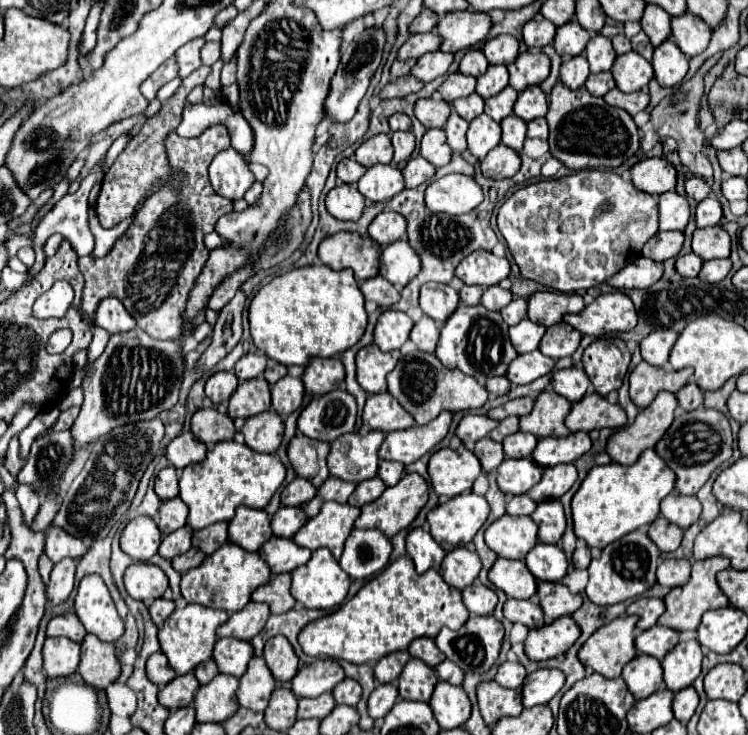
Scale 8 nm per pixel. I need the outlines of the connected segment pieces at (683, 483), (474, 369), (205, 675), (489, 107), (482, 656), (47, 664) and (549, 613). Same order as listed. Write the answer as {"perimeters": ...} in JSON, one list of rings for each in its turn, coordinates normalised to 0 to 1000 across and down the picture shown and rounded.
{"perimeters":[[[[933,554],[909,562],[888,595],[877,605],[877,616],[904,644],[904,668],[912,673],[930,673],[930,668],[949,652],[949,646],[979,622],[979,586],[973,567],[957,556]]],[[[615,415],[594,439],[588,450],[588,464],[583,472],[583,483],[594,499],[615,502],[620,510],[634,513],[639,521],[650,521],[652,513],[676,510],[682,491],[693,486],[693,478],[684,472],[679,459],[679,442],[671,429],[663,423],[652,423],[644,415],[620,418]]],[[[278,897],[278,902],[267,902],[267,907],[262,907],[259,918],[267,927],[267,932],[275,932],[291,918],[291,907],[289,907],[289,902],[283,902],[283,897]]],[[[676,118],[668,129],[655,132],[655,135],[650,137],[647,154],[655,156],[663,167],[668,167],[674,159],[684,156],[684,146],[687,146],[687,140],[690,140],[690,132],[693,132],[693,127],[690,127],[684,118]]],[[[628,837],[628,842],[612,859],[594,853],[583,867],[583,878],[620,916],[650,916],[655,913],[655,907],[663,902],[668,891],[671,869],[674,869],[674,853],[668,845],[663,845],[658,837],[650,837],[650,839]]],[[[61,869],[59,883],[59,913],[70,924],[94,921],[102,916],[107,902],[107,878],[96,875],[94,869]]],[[[719,793],[719,812],[722,826],[727,829],[730,850],[746,839],[765,837],[778,823],[778,812],[762,807],[754,793]]]]}

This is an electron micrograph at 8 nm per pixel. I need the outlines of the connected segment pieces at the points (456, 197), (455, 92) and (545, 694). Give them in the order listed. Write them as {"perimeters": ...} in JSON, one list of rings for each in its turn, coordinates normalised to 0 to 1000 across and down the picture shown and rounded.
{"perimeters":[[[[596,238],[570,257],[570,279],[580,290],[620,293],[644,276],[642,252],[623,238]]],[[[604,99],[588,118],[586,118],[586,129],[596,137],[604,140],[612,132],[626,132],[634,127],[636,118],[636,107],[634,105],[623,105],[618,99]]],[[[719,910],[709,916],[698,932],[701,962],[733,956],[754,932],[754,916],[749,910]]]]}

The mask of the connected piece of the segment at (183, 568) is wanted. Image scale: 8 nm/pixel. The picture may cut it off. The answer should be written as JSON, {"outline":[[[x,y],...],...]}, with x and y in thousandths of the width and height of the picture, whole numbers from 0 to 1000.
{"outline":[[[257,744],[254,750],[249,750],[249,752],[238,755],[235,761],[230,761],[230,771],[233,771],[238,780],[249,780],[251,774],[265,771],[265,769],[273,763],[273,758],[275,758],[275,752],[273,752],[273,750],[267,750],[267,747]]]}

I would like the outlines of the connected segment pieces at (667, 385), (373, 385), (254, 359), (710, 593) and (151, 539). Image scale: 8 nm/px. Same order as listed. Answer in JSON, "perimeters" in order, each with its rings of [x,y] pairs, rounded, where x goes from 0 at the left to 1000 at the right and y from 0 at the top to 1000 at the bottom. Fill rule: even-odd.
{"perimeters":[[[[858,491],[842,507],[842,543],[853,556],[861,556],[874,546],[880,532],[890,529],[896,535],[904,535],[906,529],[912,529],[925,516],[925,507],[925,499],[898,505],[890,499],[872,499]]],[[[492,469],[479,478],[479,521],[489,535],[511,535],[516,532],[516,510],[529,499],[535,488],[535,478],[511,480],[503,469]]],[[[332,480],[316,494],[313,507],[321,518],[332,518],[348,513],[353,502],[356,502],[356,486],[350,480]]],[[[947,758],[947,761],[936,761],[925,769],[925,785],[917,796],[901,799],[890,812],[890,831],[882,837],[880,848],[882,850],[893,850],[904,859],[930,859],[930,853],[936,850],[936,839],[947,831],[947,829],[963,829],[968,823],[973,823],[973,812],[965,807],[965,801],[960,799],[957,790],[957,780],[965,774],[976,771],[976,761],[973,758]]],[[[182,703],[168,714],[160,731],[160,744],[176,761],[198,763],[203,755],[211,752],[214,736],[217,728],[211,722],[209,709],[203,703]]]]}

